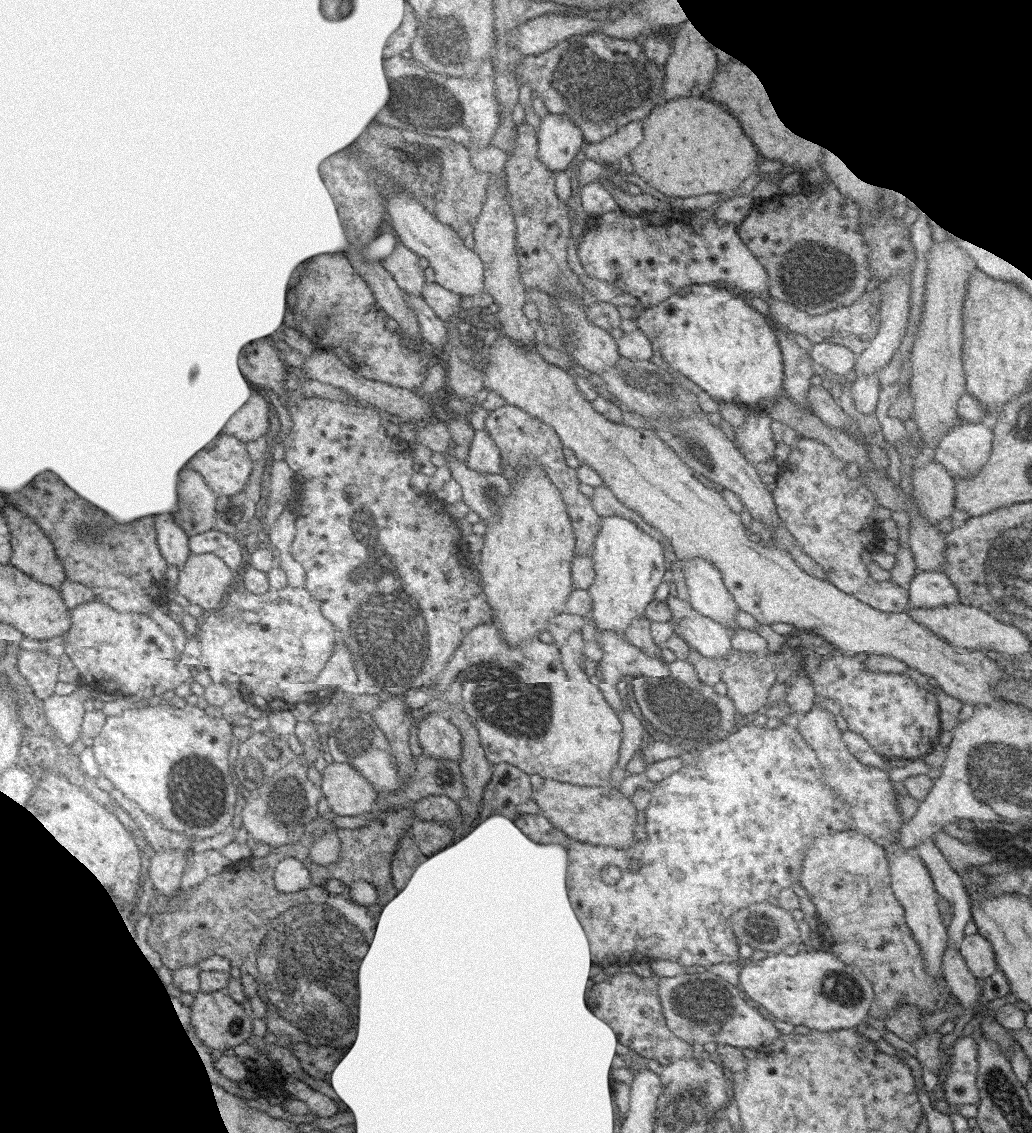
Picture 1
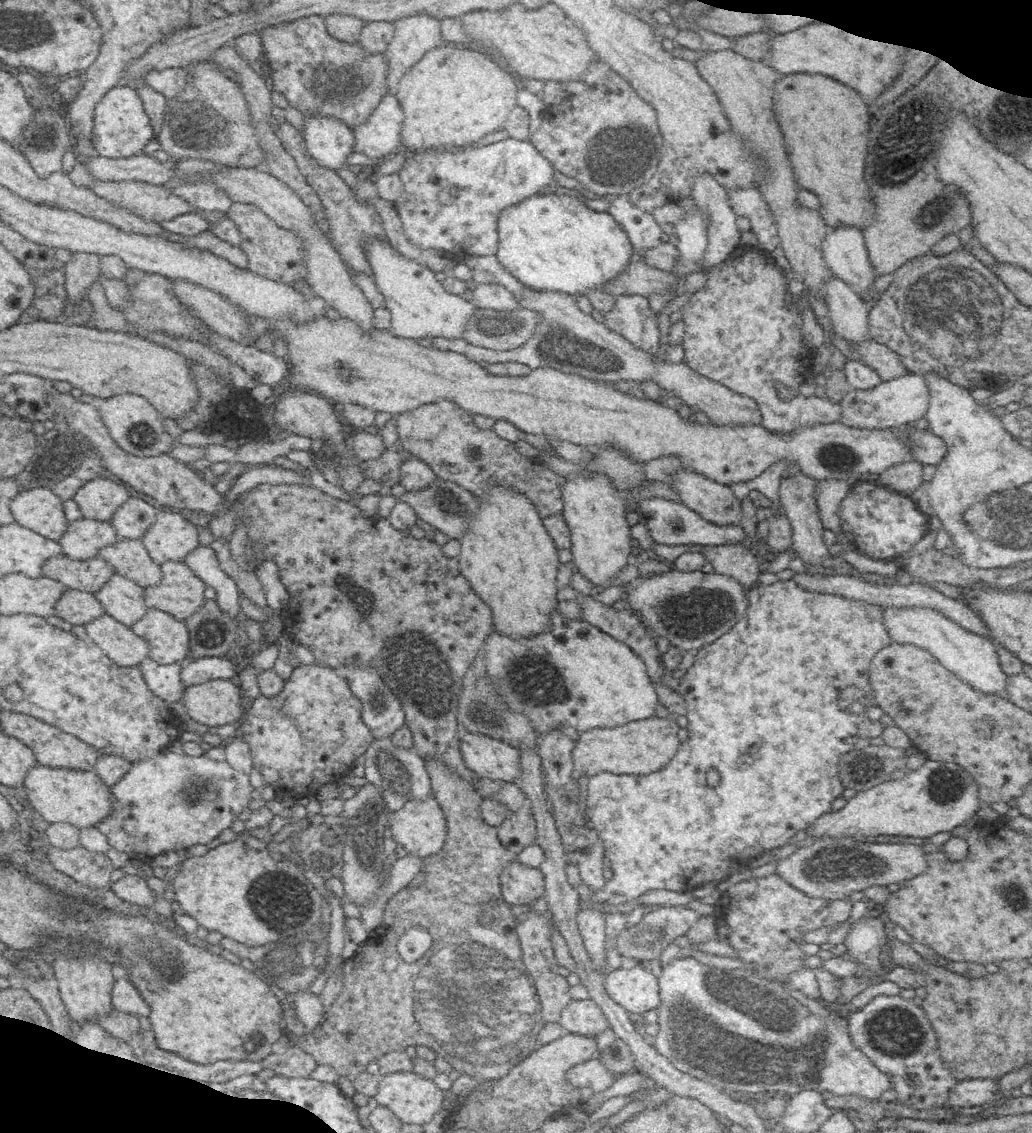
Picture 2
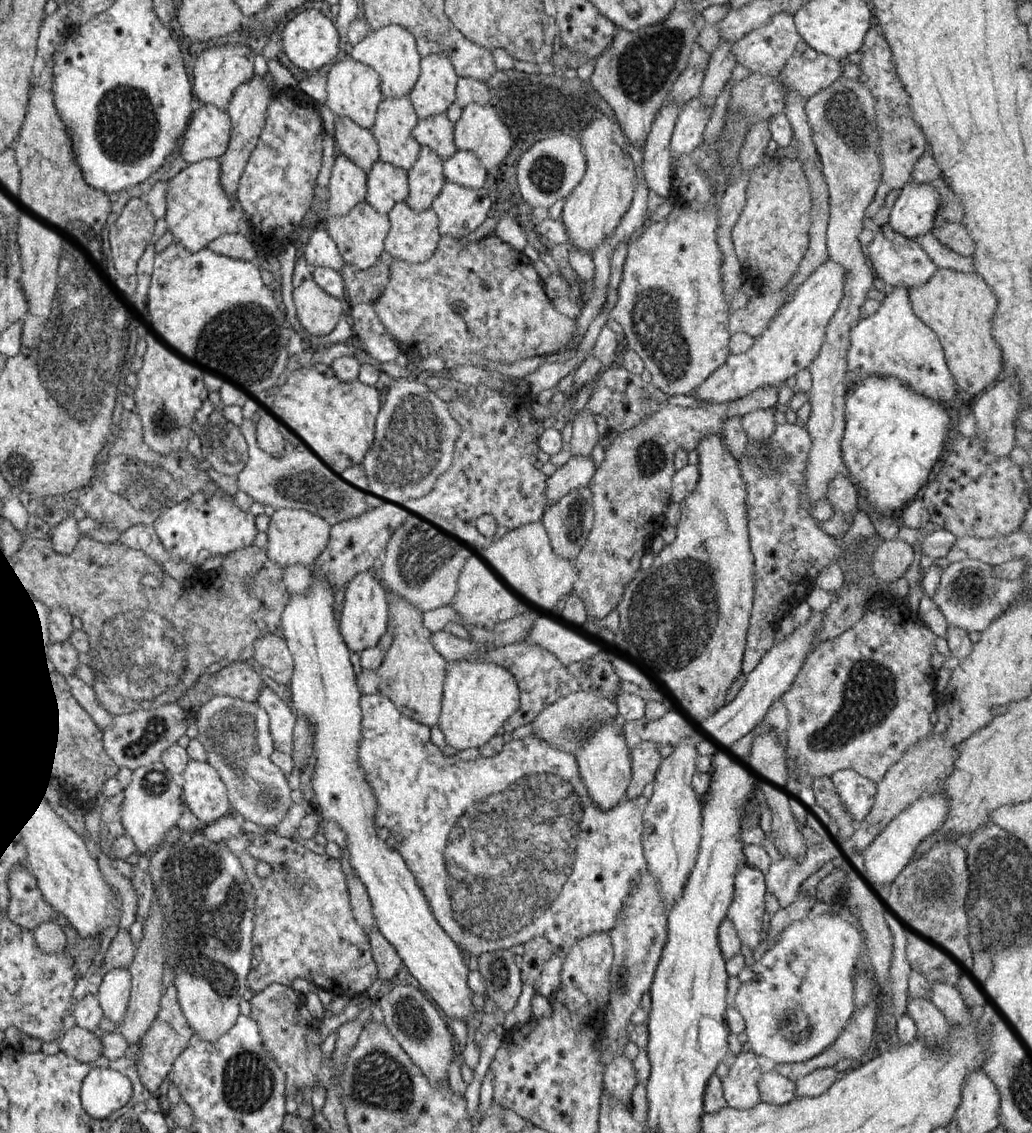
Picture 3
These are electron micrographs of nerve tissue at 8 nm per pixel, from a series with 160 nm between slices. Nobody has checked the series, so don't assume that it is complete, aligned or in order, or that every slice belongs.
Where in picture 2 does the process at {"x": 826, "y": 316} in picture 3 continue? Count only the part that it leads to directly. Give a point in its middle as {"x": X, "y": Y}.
{"x": 419, "y": 306}

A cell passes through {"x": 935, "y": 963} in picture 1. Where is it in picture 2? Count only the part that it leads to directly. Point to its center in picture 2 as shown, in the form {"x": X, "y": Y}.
{"x": 973, "y": 658}

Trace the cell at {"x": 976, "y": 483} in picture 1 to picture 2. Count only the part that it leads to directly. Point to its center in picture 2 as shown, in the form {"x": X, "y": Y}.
{"x": 1014, "y": 103}

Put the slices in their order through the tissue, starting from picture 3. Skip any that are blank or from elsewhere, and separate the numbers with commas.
3, 2, 1

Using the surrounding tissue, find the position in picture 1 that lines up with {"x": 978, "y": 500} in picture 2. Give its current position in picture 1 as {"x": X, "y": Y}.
{"x": 996, "y": 750}

